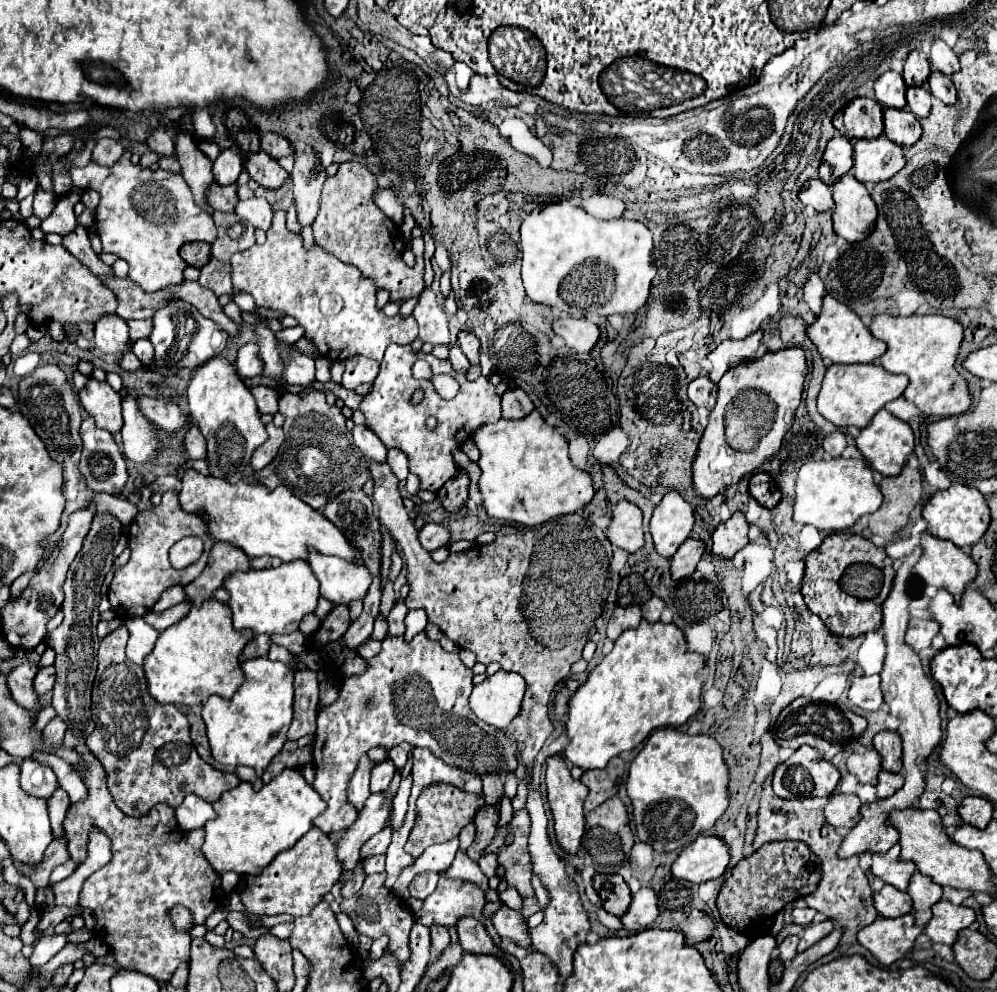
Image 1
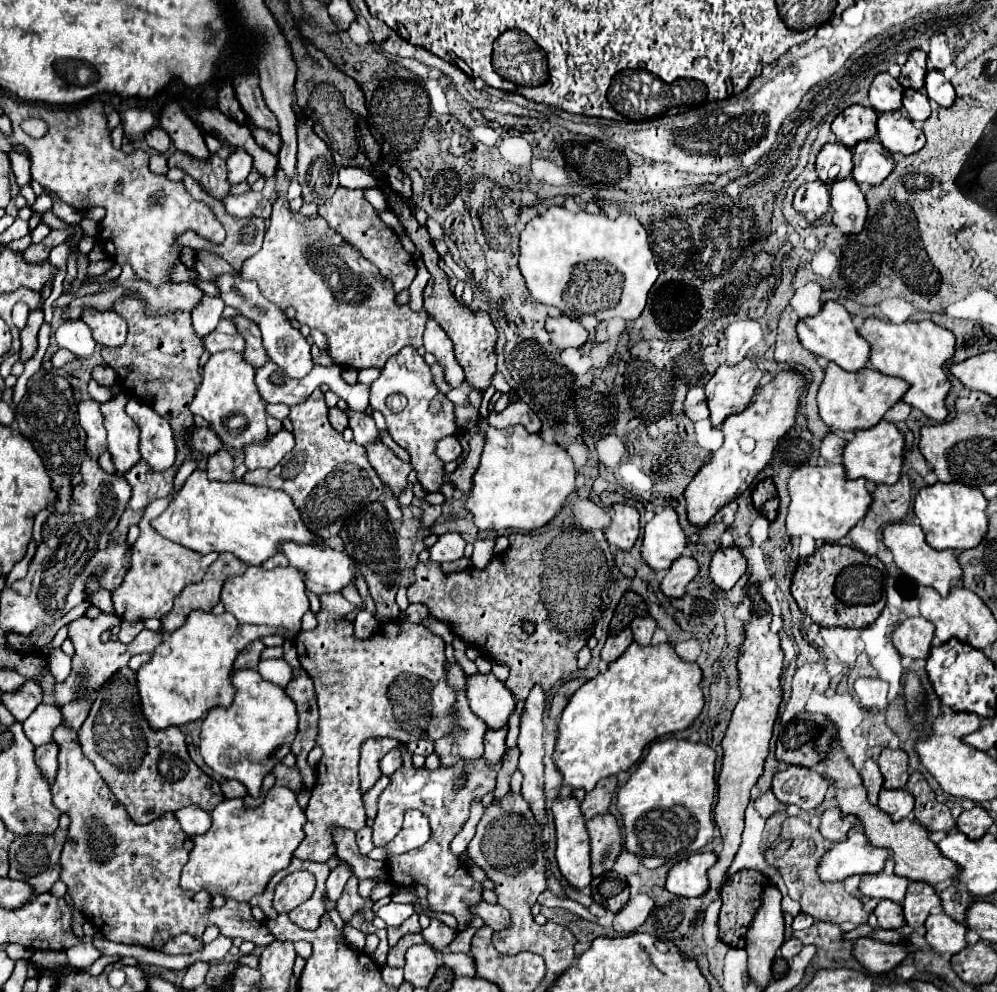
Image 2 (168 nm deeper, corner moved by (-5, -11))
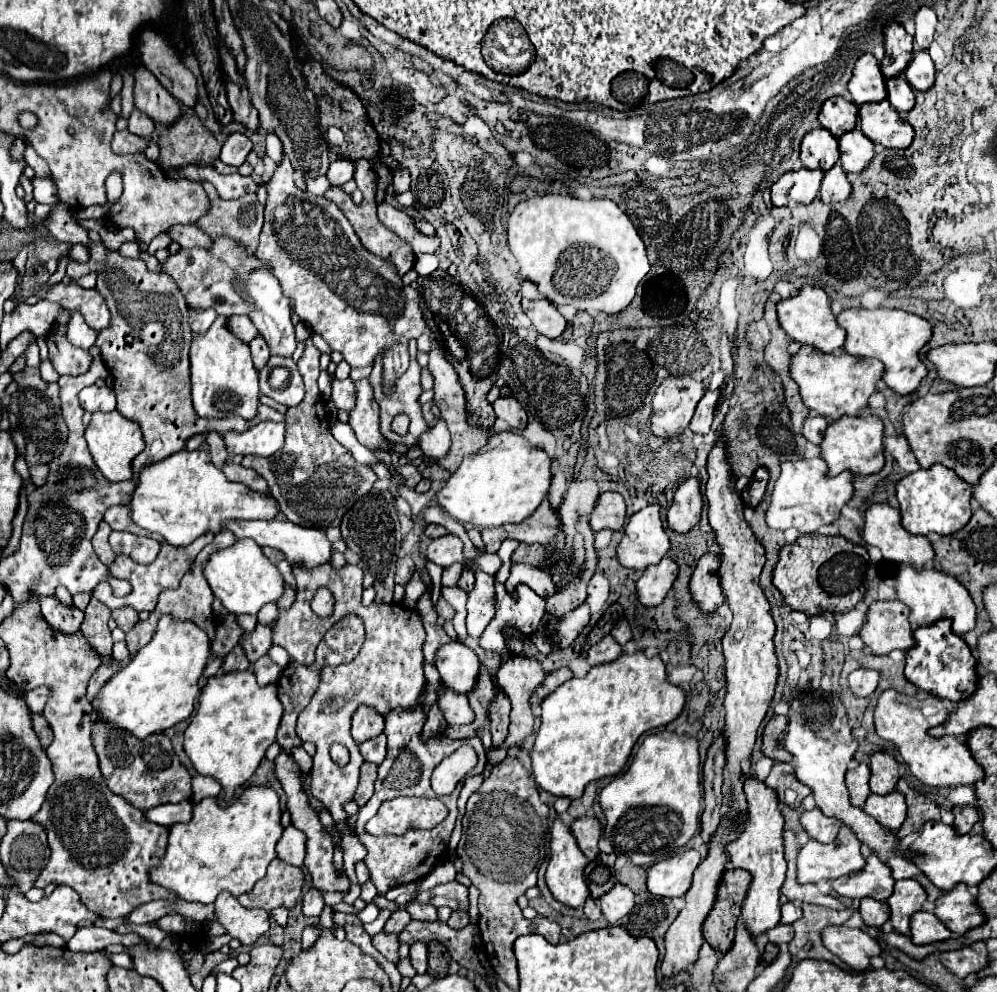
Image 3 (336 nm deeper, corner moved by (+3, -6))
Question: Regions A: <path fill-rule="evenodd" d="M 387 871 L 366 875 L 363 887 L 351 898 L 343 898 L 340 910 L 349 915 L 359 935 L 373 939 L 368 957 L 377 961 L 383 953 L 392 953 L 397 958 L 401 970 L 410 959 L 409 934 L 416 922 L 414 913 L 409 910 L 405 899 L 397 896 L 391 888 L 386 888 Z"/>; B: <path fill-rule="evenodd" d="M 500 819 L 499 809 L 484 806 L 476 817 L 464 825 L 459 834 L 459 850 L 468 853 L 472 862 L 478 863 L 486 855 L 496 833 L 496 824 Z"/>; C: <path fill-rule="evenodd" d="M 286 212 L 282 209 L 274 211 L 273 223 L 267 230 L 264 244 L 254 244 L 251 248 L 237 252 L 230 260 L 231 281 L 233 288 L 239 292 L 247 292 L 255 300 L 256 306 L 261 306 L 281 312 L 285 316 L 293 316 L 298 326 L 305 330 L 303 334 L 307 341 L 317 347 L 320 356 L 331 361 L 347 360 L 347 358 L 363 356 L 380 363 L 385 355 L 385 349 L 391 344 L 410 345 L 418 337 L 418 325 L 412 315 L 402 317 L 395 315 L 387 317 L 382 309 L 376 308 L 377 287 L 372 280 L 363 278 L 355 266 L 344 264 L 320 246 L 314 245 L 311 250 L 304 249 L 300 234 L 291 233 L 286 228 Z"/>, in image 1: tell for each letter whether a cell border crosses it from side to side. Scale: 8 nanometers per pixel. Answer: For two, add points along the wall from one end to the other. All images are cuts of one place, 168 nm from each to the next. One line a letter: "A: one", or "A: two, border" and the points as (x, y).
A: two, border (373, 940), (382, 935), (387, 937), (384, 952)
B: two, border (475, 818), (476, 835), (467, 848), (468, 852)
C: one

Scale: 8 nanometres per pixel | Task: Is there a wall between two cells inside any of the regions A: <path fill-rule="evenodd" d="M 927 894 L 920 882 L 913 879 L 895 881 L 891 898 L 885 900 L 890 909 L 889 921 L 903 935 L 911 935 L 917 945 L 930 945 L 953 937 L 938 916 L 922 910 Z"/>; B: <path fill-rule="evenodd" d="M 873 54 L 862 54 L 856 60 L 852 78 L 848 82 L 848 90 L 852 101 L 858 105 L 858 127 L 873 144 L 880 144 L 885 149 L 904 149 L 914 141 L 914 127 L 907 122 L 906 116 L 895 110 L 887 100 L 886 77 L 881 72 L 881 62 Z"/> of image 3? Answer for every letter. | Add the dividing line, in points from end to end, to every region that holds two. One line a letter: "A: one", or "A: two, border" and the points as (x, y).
A: two, border (921, 910), (916, 911), (910, 918), (909, 927), (911, 934)
B: two, border (886, 99), (881, 99), (877, 102), (867, 102), (858, 106)

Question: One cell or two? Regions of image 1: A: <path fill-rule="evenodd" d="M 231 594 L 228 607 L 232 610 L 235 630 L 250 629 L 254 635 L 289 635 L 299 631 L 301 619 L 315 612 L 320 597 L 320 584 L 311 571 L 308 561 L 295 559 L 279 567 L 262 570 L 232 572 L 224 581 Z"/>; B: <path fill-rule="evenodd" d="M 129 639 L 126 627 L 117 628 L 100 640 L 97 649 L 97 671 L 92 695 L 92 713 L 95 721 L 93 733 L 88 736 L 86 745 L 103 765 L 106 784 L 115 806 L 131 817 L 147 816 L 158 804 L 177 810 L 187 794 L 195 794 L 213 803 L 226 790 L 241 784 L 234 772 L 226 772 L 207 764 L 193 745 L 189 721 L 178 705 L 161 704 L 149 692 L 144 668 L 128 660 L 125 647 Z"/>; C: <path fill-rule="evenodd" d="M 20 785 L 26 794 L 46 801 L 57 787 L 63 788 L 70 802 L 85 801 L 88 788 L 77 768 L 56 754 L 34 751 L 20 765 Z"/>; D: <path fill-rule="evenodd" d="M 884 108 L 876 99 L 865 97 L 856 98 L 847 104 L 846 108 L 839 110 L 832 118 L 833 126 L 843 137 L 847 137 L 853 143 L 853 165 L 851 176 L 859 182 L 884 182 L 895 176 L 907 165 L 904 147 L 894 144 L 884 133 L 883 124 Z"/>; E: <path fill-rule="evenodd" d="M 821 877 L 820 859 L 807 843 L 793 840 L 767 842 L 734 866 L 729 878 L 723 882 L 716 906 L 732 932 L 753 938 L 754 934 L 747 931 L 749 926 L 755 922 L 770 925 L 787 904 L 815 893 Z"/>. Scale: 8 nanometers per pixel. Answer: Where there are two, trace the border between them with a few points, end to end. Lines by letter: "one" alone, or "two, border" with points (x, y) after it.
A: one
B: one
C: two, border (30, 757), (46, 764), (52, 770), (58, 786)
D: two, border (884, 133), (870, 139), (861, 138), (852, 141)
E: one

